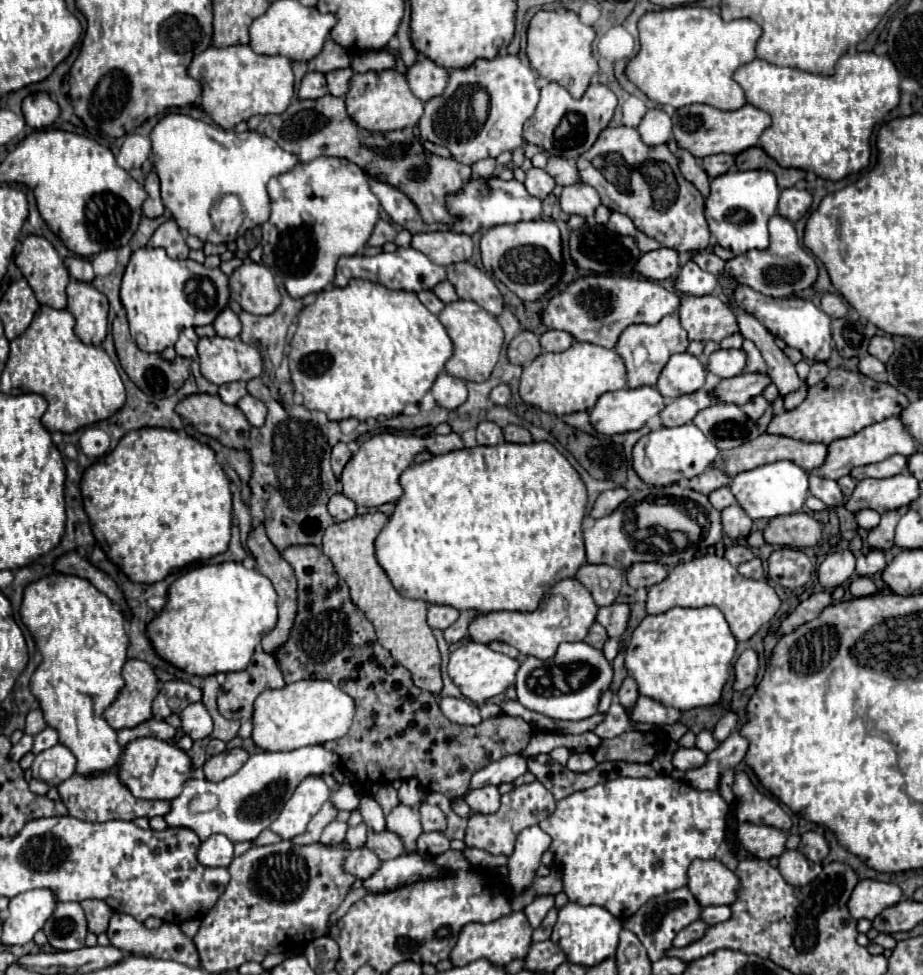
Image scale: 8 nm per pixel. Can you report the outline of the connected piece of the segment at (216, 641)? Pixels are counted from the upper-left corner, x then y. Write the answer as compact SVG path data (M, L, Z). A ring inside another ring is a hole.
M220 563L220 565L202 565L184 575L180 575L168 591L168 605L162 613L148 625L148 637L156 653L176 665L178 669L192 675L214 675L242 671L250 657L260 645L262 637L270 633L278 621L278 595L272 587L272 581L256 569L246 569L242 563Z

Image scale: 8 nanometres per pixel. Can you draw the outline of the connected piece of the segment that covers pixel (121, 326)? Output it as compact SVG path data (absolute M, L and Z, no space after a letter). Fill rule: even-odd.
M118 313L118 317L112 321L112 335L114 335L114 345L116 345L116 353L118 353L118 361L122 365L122 369L128 373L128 377L150 397L162 399L162 397L172 397L188 379L190 375L190 361L184 357L176 357L174 361L166 361L162 359L158 353L144 353L136 347L136 343L130 337L128 331L128 321L124 313Z

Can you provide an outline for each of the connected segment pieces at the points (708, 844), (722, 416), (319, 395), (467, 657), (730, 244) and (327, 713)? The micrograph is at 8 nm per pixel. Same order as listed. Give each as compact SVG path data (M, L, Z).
M658 775L654 779L632 779L632 777L620 777L614 781L606 781L600 785L594 785L590 789L578 791L568 795L566 799L558 801L556 811L546 817L540 827L552 837L552 845L550 851L554 853L554 861L556 867L560 867L562 871L562 881L564 881L564 893L568 895L570 901L576 901L580 905L600 905L604 909L608 909L614 917L618 917L620 921L630 919L644 903L648 903L654 897L660 897L668 891L680 889L684 885L688 885L688 867L694 859L716 859L716 851L724 841L726 835L726 815L728 815L728 803L716 793L716 791L700 791L700 789L692 789L688 783L676 781L672 777L664 777Z
M720 403L712 405L712 409L700 411L694 417L694 425L718 449L734 449L766 433L770 419L772 419L772 409L768 409L758 421L752 421L738 405Z
M356 279L346 287L320 291L316 301L302 309L290 343L288 361L294 391L304 395L304 405L310 411L324 411L330 421L344 421L350 417L366 421L378 415L394 417L400 415L408 403L420 403L452 353L454 345L444 325L414 293L390 291L380 283Z
M468 641L464 645L460 645L452 655L450 655L450 663L448 663L448 675L452 677L452 681L460 687L462 695L468 697L474 703L484 703L494 695L500 695L506 691L508 685L514 683L516 671L520 667L520 659L512 659L504 653L492 651L488 645L478 643L478 641Z
M732 171L712 179L710 197L706 199L706 219L718 245L742 255L750 249L768 247L768 219L776 215L780 189L774 173L768 171Z
M296 681L284 689L268 689L254 703L254 743L264 751L292 751L340 739L356 715L354 699L330 681Z

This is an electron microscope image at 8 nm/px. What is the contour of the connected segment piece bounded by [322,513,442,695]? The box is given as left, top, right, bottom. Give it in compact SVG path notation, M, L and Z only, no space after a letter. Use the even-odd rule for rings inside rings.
M366 513L366 515L356 515L342 523L334 523L324 533L322 551L332 559L336 573L348 583L354 605L360 611L364 611L368 621L372 621L380 637L380 643L392 653L392 657L402 667L406 667L412 673L420 689L426 689L438 695L442 691L442 675L440 675L442 657L438 651L436 637L426 623L428 605L424 601L406 599L398 595L386 571L376 561L374 541L386 523L388 523L388 517L384 513Z

